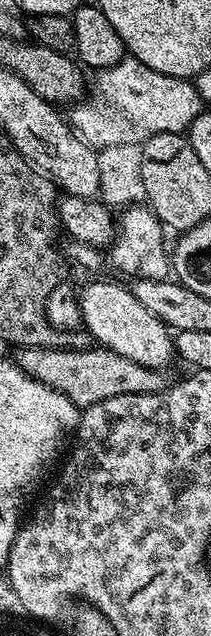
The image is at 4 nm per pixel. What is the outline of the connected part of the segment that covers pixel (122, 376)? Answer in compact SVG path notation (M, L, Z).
M95 346L88 350L52 350L51 348L19 348L16 363L32 378L60 390L71 402L85 410L104 398L116 398L120 394L152 394L167 387L167 373L160 368L149 368L116 354L111 348Z

